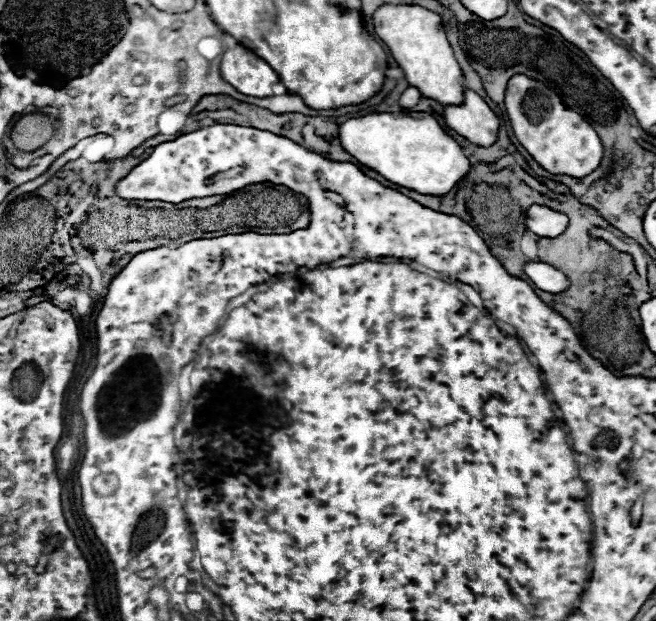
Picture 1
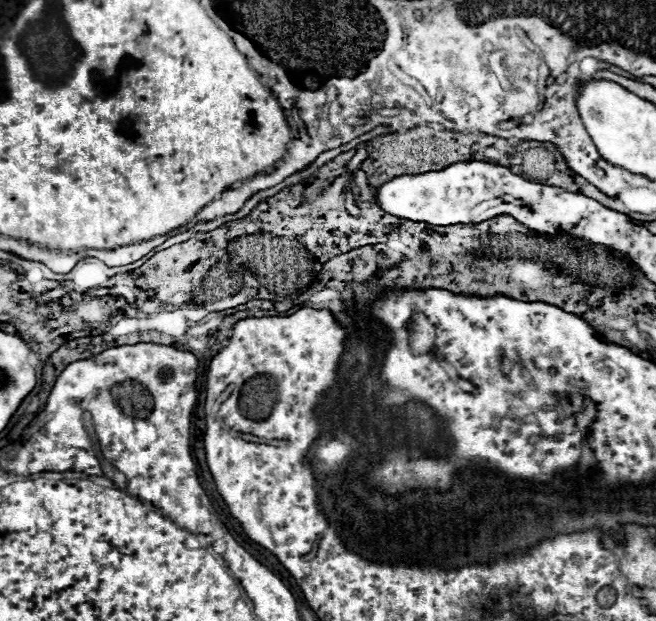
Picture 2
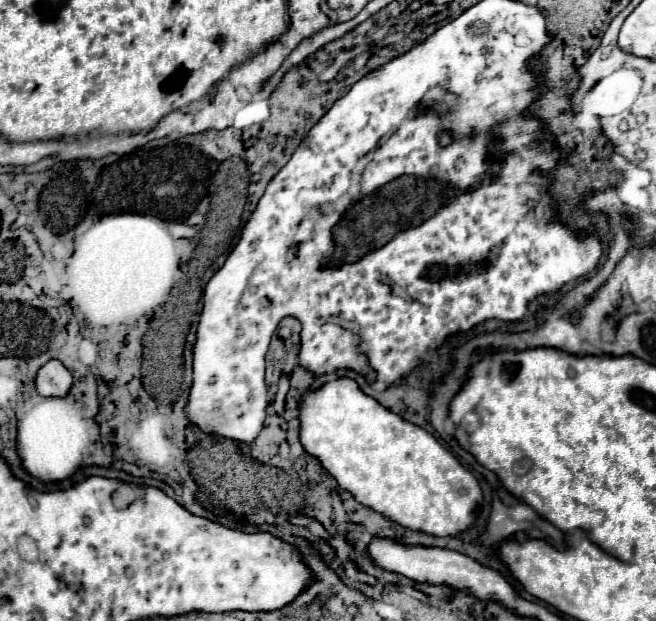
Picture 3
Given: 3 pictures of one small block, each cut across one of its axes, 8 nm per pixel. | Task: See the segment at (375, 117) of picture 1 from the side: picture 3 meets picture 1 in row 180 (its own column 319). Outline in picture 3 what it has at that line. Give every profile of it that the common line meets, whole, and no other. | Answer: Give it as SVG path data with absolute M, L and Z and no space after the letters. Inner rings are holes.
M350 378L326 382L320 390L308 392L300 406L300 438L306 452L316 456L322 466L348 490L360 504L406 526L432 536L456 536L474 524L474 510L480 504L482 488L472 472L454 458L430 432L404 422L398 414L386 410L374 398L366 396Z

